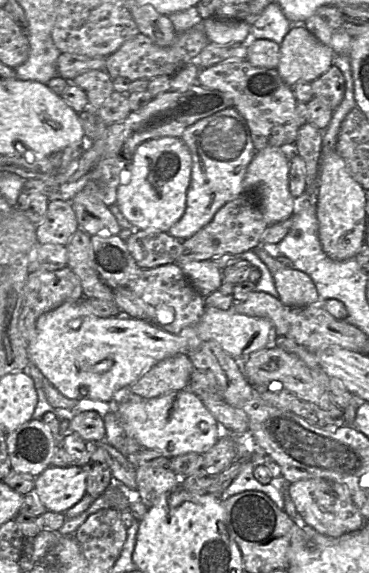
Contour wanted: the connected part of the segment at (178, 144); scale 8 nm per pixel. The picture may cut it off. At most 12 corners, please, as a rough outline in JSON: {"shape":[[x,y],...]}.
{"shape":[[180,138],[140,144],[116,205],[137,230],[183,216],[192,158]]}

